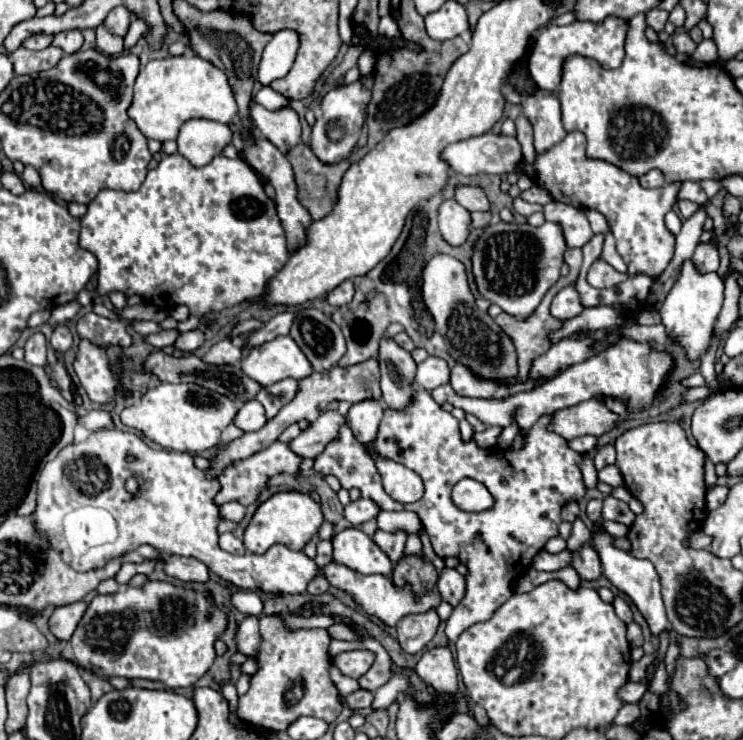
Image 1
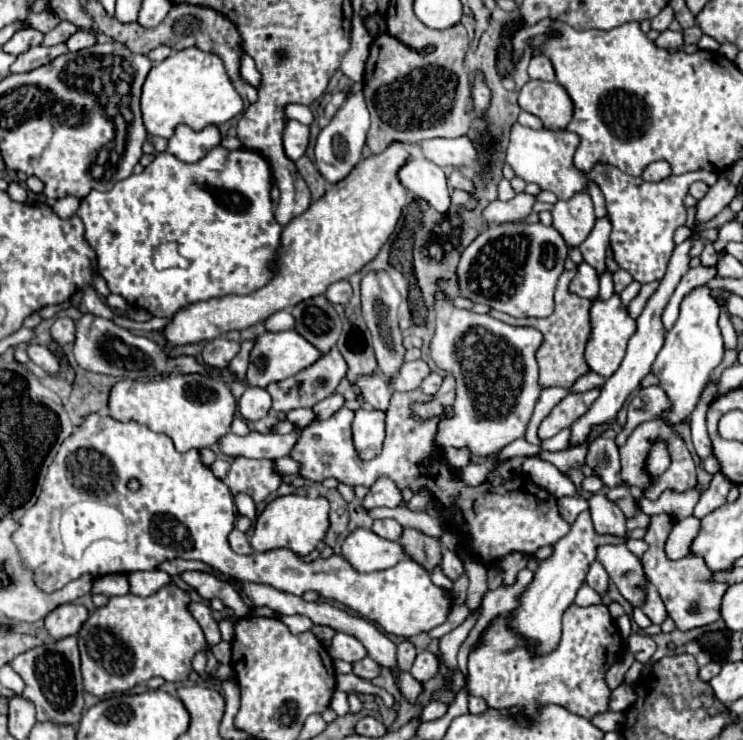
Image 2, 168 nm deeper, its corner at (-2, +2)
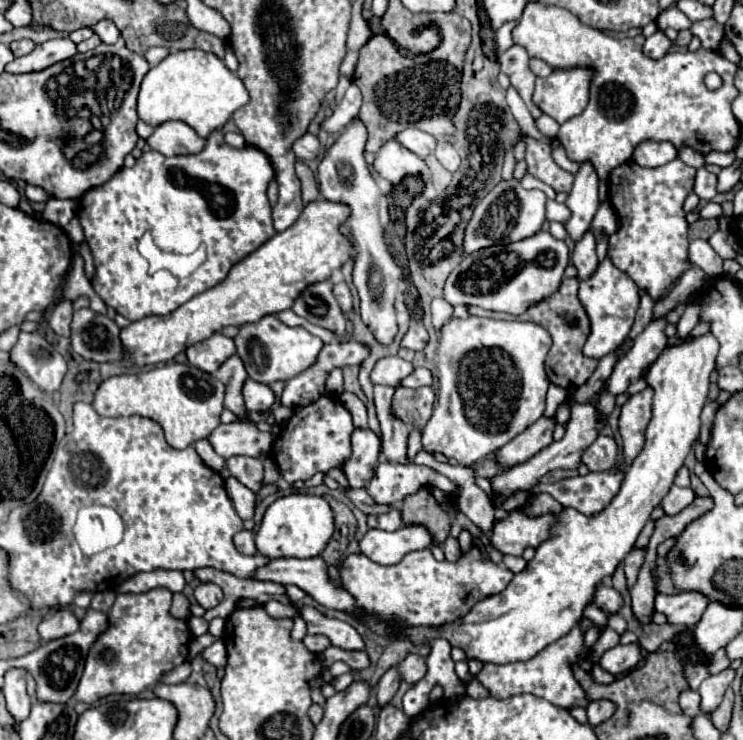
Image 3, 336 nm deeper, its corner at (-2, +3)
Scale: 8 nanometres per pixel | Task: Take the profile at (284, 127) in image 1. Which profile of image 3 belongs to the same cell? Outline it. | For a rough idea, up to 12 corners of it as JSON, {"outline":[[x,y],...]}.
{"outline":[[304,133],[292,145],[296,159],[318,155],[318,137]]}

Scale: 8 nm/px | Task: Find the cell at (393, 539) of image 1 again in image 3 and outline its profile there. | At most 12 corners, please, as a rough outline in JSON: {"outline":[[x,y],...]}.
{"outline":[[400,509],[370,515],[368,527],[396,531],[402,527]]}

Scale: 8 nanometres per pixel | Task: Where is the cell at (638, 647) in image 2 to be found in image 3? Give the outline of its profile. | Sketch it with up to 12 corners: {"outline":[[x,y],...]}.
{"outline":[[638,643],[616,645],[598,665],[624,675],[642,661]]}

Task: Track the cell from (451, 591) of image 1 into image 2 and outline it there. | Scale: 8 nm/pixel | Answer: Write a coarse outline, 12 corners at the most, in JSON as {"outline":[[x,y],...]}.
{"outline":[[444,550],[444,574],[456,580],[464,572],[464,564],[454,550]]}

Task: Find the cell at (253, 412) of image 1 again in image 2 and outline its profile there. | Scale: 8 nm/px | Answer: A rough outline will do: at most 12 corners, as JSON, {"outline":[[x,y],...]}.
{"outline":[[248,386],[238,408],[242,418],[260,420],[270,410],[270,394]]}

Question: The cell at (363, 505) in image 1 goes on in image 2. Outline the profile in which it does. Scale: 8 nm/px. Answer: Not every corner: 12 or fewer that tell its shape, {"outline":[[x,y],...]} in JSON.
{"outline":[[390,478],[374,482],[364,508],[396,508],[404,502],[402,492]]}

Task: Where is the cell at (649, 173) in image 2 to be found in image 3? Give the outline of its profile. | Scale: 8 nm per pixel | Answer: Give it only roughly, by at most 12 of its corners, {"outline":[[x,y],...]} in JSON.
{"outline":[[644,141],[632,159],[654,169],[674,161],[678,151],[672,143]]}

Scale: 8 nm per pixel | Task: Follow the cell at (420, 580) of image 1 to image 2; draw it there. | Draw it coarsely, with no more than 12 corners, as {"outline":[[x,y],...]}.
{"outline":[[404,528],[400,542],[426,570],[442,560],[440,540]]}

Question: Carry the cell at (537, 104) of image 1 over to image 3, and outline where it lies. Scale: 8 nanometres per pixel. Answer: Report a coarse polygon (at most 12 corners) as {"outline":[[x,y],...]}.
{"outline":[[590,69],[536,79],[532,101],[558,123],[588,105]]}

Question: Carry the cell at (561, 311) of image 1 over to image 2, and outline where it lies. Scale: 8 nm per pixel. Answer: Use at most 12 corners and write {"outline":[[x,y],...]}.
{"outline":[[580,262],[570,284],[574,294],[594,298],[598,272]]}

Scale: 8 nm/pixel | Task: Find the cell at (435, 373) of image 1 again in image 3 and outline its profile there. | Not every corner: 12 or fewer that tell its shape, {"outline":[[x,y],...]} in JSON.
{"outline":[[384,357],[376,363],[372,383],[396,387],[414,371],[410,361]]}

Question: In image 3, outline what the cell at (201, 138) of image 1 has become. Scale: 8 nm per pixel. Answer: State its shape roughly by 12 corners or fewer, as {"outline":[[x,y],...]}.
{"outline":[[166,121],[146,143],[166,157],[200,153],[206,139],[184,121]]}

